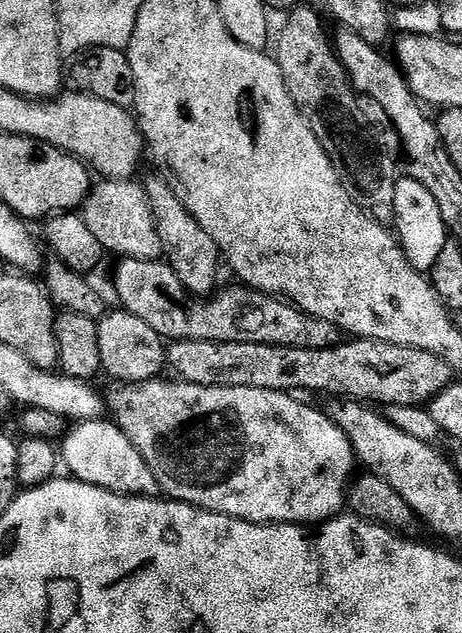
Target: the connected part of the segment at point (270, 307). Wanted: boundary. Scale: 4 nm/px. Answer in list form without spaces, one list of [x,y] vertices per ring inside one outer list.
[[[123,258],[118,261],[119,264],[115,268],[115,292],[119,295],[122,311],[133,314],[137,318],[141,318],[141,322],[145,322],[145,326],[149,326],[164,341],[174,342],[177,340],[188,340],[189,342],[213,342],[214,344],[278,344],[286,341],[287,335],[290,334],[291,328],[287,323],[290,322],[290,312],[293,312],[292,305],[284,302],[282,299],[274,296],[268,296],[266,292],[257,292],[253,288],[246,286],[238,286],[239,288],[227,288],[216,291],[210,298],[193,298],[185,290],[185,286],[181,286],[181,282],[177,278],[177,274],[173,274],[173,270],[162,259],[157,260],[138,260],[137,258]]]

